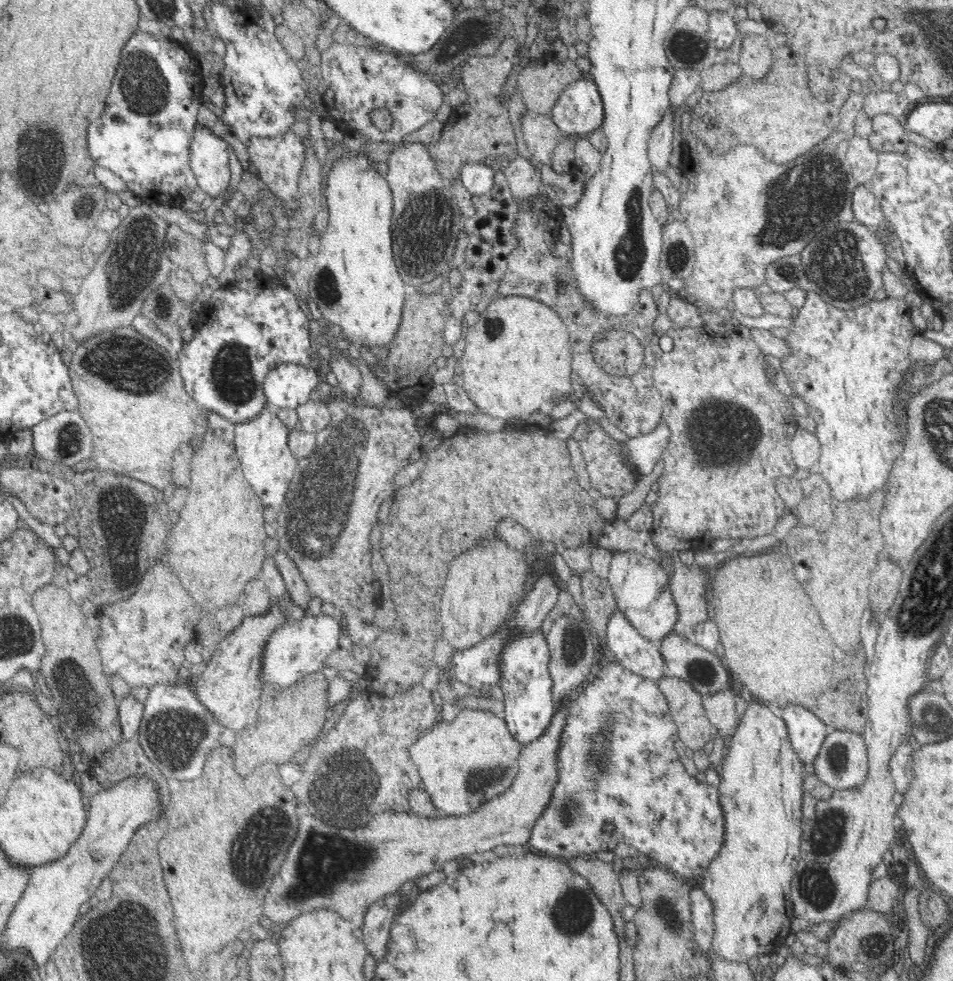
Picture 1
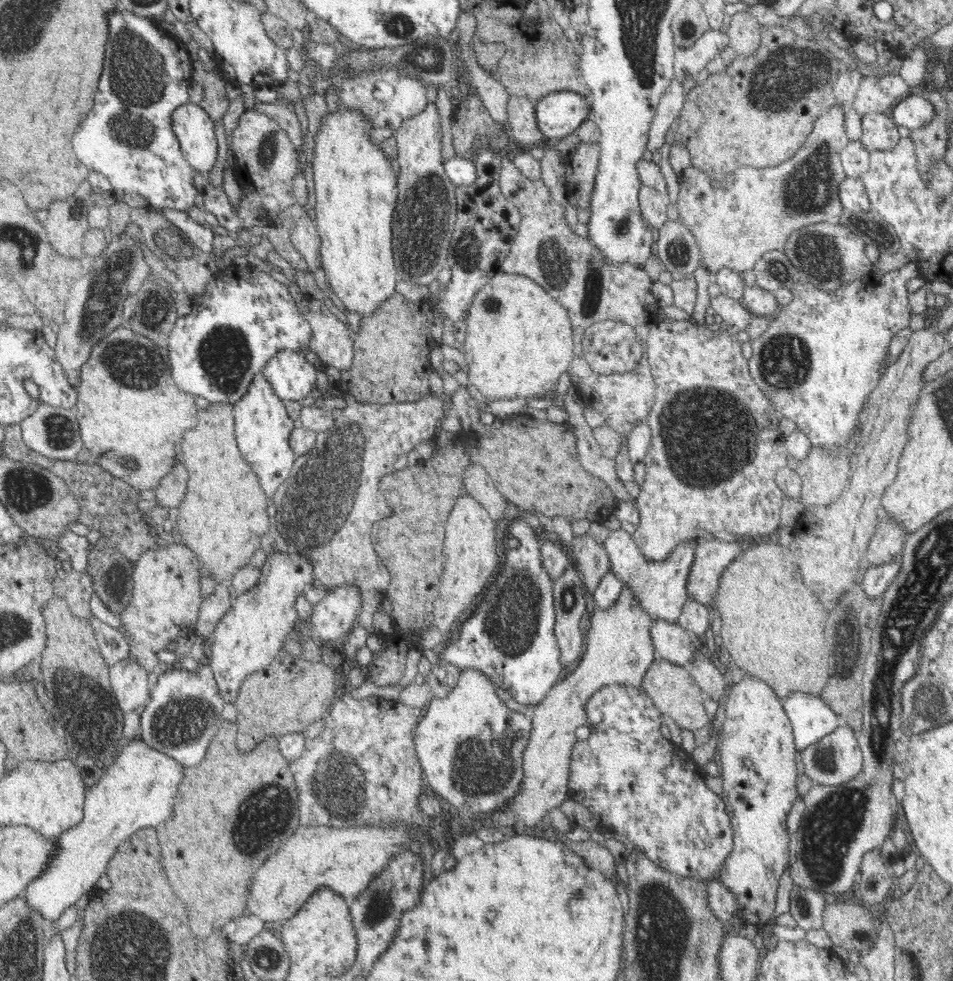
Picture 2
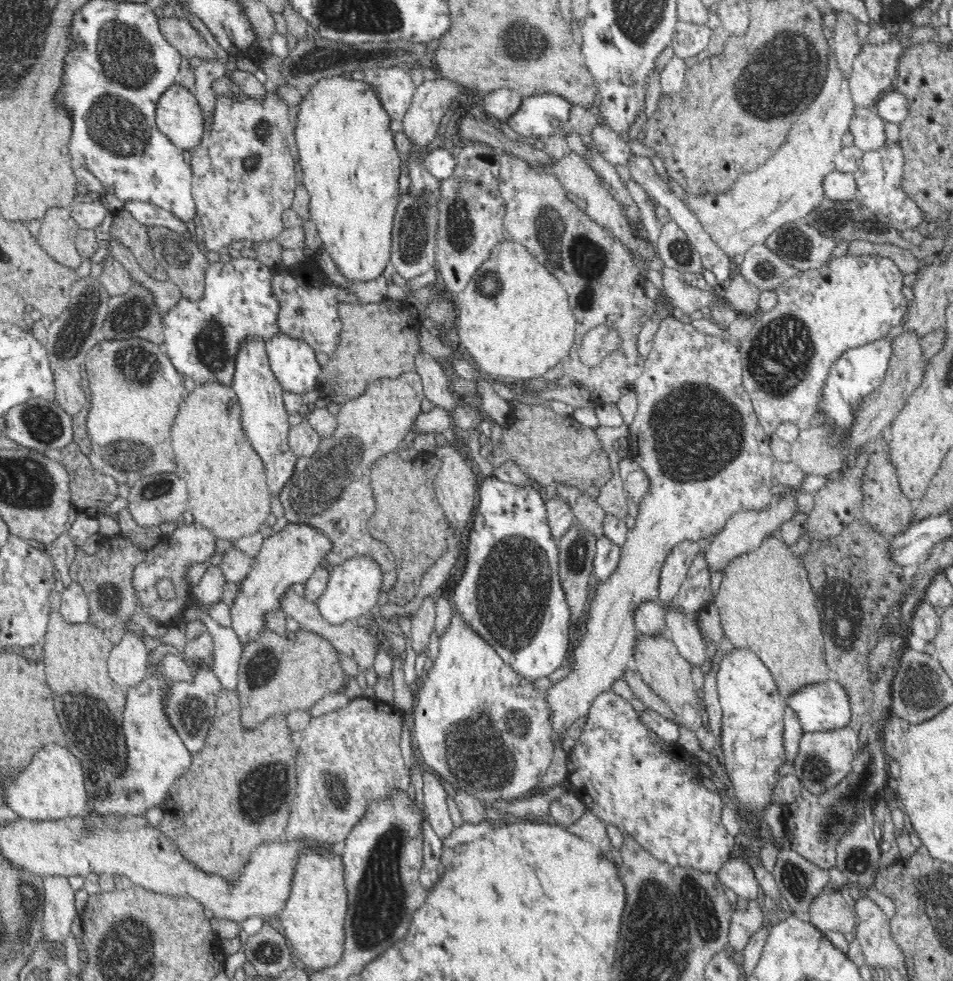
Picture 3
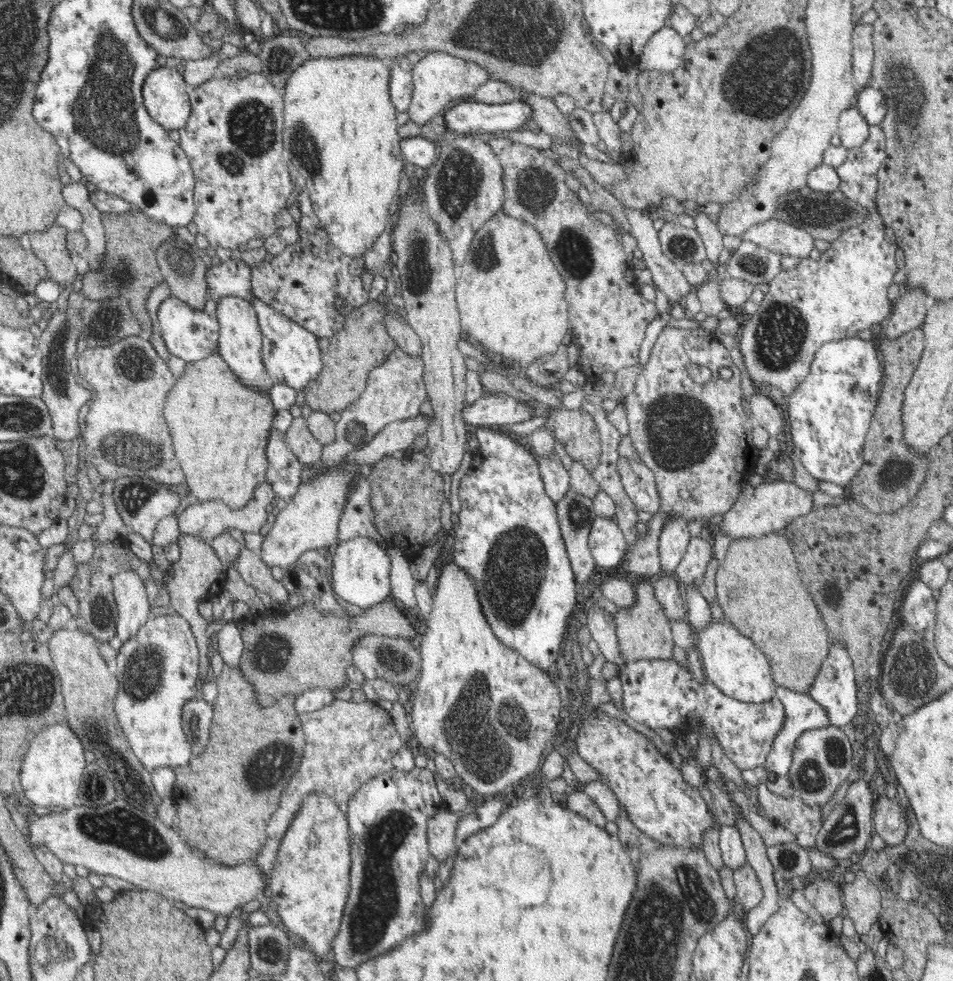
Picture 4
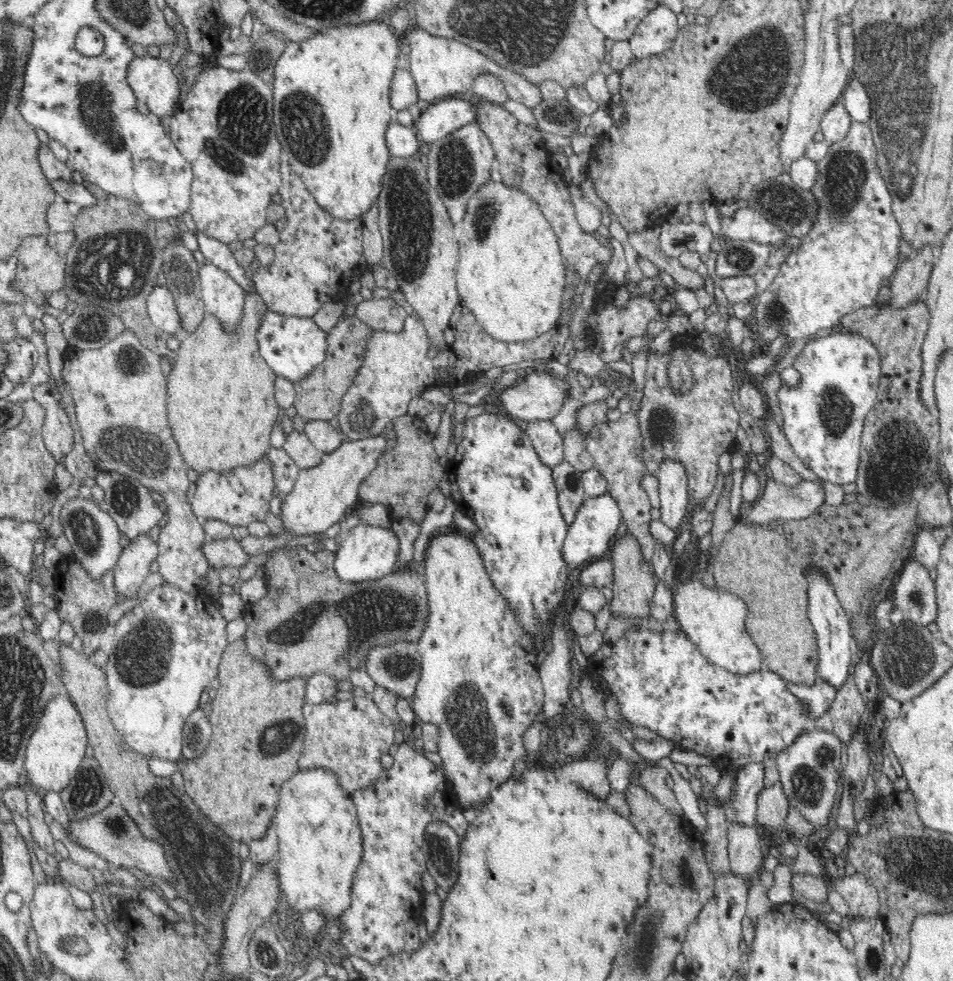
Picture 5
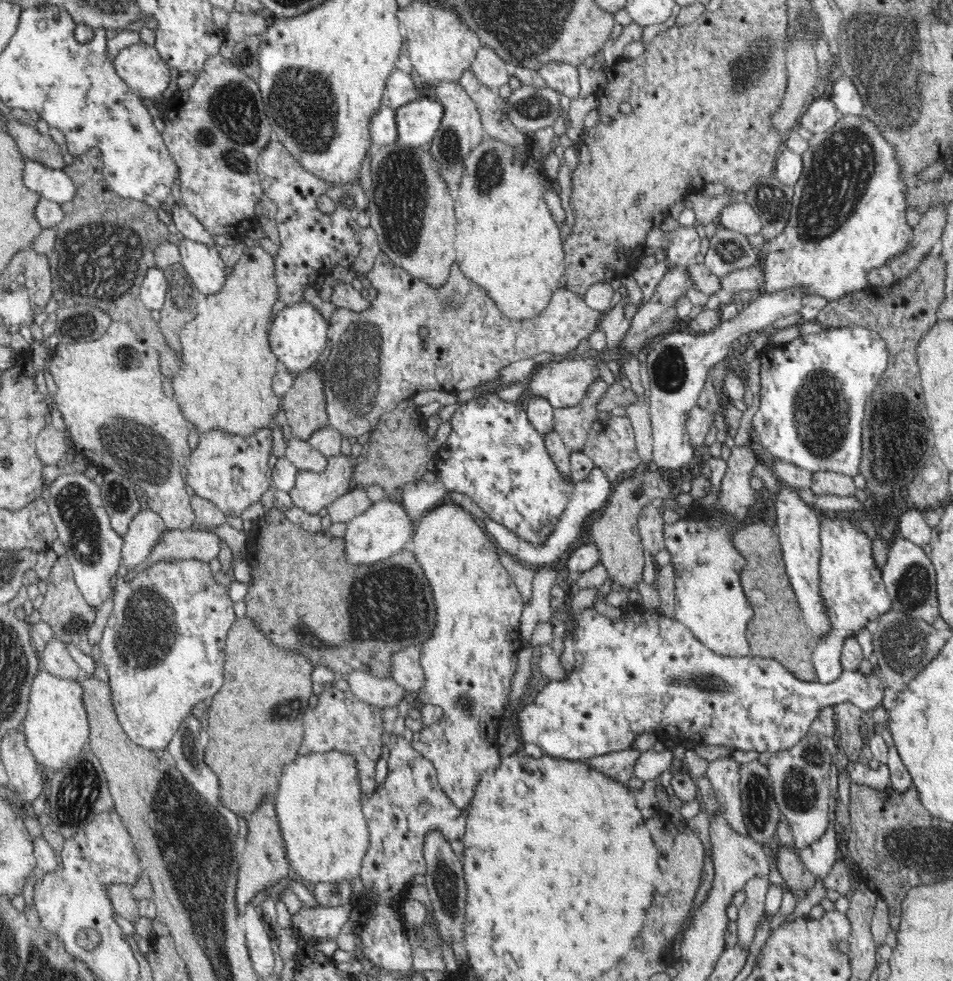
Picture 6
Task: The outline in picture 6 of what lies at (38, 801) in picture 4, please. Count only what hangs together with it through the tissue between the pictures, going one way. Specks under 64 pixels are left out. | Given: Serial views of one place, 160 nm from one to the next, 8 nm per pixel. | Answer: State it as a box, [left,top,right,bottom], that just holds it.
[22,665,89,774]

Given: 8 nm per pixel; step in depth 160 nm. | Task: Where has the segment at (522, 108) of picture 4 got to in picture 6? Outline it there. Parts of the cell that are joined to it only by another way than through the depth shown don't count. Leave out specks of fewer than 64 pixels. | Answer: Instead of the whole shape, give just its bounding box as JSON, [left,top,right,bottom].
[394,96,444,148]

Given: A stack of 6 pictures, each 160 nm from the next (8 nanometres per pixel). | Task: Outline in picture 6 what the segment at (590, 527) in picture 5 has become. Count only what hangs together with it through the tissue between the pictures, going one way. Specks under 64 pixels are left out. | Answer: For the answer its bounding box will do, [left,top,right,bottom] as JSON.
[479,466,613,568]

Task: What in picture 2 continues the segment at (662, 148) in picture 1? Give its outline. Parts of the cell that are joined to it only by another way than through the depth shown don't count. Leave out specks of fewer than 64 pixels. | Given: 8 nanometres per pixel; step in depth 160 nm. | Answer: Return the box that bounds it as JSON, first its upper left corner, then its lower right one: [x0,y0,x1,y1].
[647,78,684,155]

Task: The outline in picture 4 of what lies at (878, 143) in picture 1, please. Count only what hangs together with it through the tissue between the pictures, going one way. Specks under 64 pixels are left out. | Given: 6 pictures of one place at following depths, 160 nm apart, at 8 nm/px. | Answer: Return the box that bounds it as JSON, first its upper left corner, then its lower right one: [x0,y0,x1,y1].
[837,106,870,149]

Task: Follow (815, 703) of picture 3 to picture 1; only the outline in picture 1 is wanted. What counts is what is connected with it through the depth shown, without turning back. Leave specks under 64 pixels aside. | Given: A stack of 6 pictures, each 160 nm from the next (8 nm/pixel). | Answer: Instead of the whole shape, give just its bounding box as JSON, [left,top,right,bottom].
[778,704,829,763]

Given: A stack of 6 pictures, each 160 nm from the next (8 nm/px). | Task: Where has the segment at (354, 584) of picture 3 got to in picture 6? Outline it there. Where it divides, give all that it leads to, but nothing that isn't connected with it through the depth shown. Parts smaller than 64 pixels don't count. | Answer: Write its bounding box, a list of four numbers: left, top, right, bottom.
[345,502,416,564]

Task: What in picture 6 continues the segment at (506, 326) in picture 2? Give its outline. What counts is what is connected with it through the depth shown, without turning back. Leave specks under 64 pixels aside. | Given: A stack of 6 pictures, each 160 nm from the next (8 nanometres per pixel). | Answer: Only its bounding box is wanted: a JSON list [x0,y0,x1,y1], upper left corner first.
[454,135,565,320]

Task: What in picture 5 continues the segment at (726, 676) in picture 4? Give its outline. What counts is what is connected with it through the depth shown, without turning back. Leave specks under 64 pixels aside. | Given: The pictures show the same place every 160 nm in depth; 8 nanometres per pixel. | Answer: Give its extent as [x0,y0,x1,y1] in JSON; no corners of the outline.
[673,570,762,676]

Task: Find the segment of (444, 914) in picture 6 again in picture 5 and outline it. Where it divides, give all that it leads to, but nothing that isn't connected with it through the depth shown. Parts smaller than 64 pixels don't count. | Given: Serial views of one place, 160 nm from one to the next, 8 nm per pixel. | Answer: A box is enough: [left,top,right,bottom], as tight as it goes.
[421,821,461,892]

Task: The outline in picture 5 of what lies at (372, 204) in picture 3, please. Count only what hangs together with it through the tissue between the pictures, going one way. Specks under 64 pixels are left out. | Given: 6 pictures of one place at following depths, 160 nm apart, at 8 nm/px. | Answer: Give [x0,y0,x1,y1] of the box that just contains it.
[272,19,403,220]

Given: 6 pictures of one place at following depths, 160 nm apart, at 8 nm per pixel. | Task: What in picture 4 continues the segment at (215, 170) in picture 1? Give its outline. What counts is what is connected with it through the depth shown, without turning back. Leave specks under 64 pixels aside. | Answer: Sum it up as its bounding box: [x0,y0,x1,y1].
[142,67,190,131]

